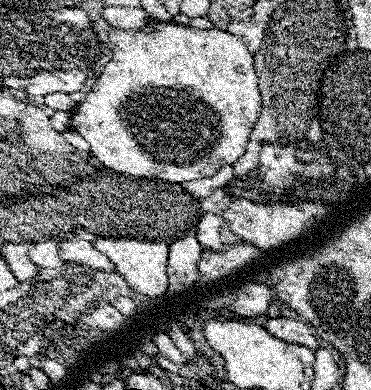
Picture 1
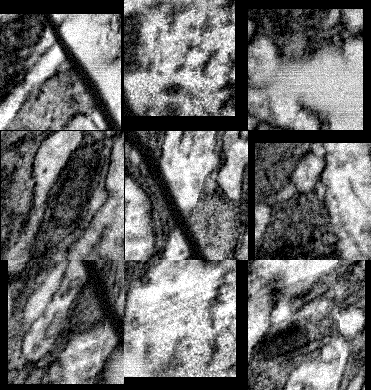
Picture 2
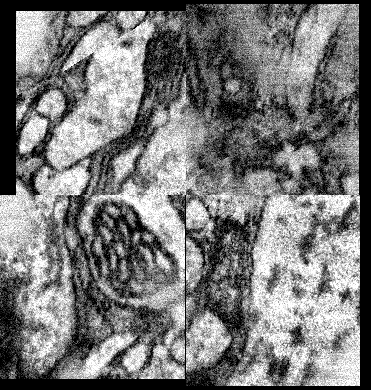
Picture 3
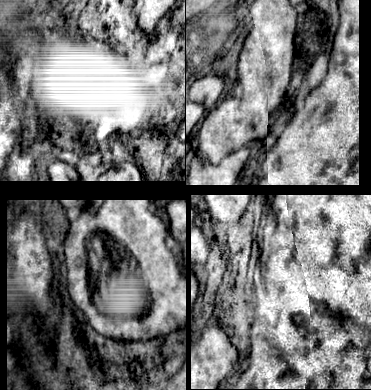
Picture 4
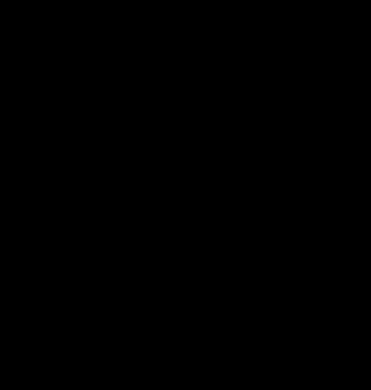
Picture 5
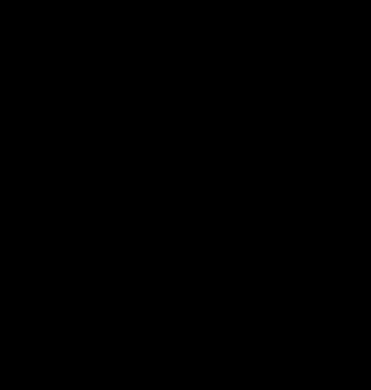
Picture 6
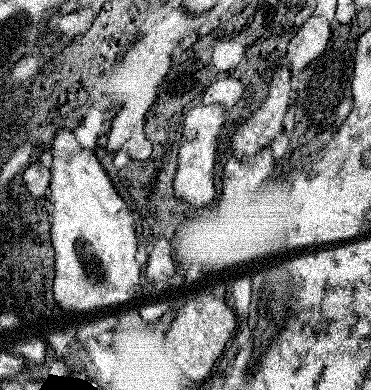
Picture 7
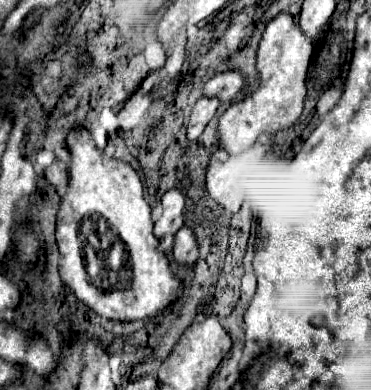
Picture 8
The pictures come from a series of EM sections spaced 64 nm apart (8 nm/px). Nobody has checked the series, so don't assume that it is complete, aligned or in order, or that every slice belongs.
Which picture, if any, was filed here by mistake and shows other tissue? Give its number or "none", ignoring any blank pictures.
1

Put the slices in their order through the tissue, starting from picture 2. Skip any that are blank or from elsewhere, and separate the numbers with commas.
2, 7, 8, 4, 3

